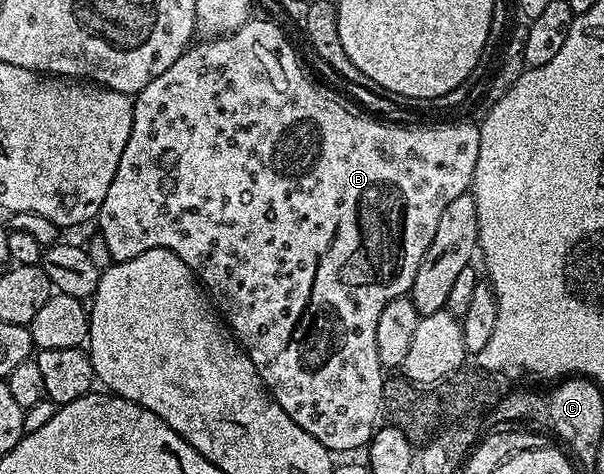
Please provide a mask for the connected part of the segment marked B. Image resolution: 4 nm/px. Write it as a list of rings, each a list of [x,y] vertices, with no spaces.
[[[247,20],[245,25],[235,29],[232,33],[202,39],[199,45],[197,43],[191,44],[180,55],[180,59],[176,59],[176,63],[172,63],[172,67],[168,67],[168,71],[164,71],[164,75],[156,75],[156,79],[152,79],[152,83],[148,83],[148,87],[144,87],[136,94],[133,98],[132,135],[128,135],[128,143],[124,143],[124,155],[120,155],[116,175],[112,175],[108,195],[104,195],[104,199],[96,211],[96,226],[98,225],[99,231],[102,232],[102,241],[106,244],[107,251],[110,252],[109,260],[111,262],[117,263],[128,259],[136,259],[136,255],[144,255],[144,251],[149,249],[167,249],[180,259],[184,259],[184,263],[194,273],[203,290],[216,302],[219,314],[230,326],[230,332],[238,338],[238,344],[245,349],[246,354],[252,359],[260,379],[266,384],[266,388],[274,396],[276,403],[280,403],[280,407],[284,407],[284,411],[288,411],[292,423],[304,427],[304,431],[308,431],[308,435],[312,435],[312,439],[320,439],[320,443],[324,443],[326,449],[337,454],[350,447],[360,447],[367,444],[376,432],[376,426],[379,424],[379,422],[377,423],[378,408],[382,405],[382,376],[384,376],[380,355],[376,355],[376,323],[380,320],[384,307],[388,307],[388,303],[392,303],[392,299],[409,294],[412,279],[416,279],[416,267],[420,267],[420,259],[424,259],[424,251],[428,247],[428,243],[432,243],[432,235],[436,231],[436,226],[440,223],[441,210],[448,207],[448,203],[453,199],[454,194],[467,192],[473,186],[476,155],[480,155],[480,131],[478,125],[470,121],[454,121],[451,125],[410,125],[407,129],[402,125],[389,125],[386,121],[377,121],[376,118],[361,113],[356,106],[341,101],[332,90],[317,85],[302,70],[302,65],[298,62],[298,53],[290,46],[290,41],[286,38],[286,33],[280,26],[273,25],[270,21],[254,20]]]

